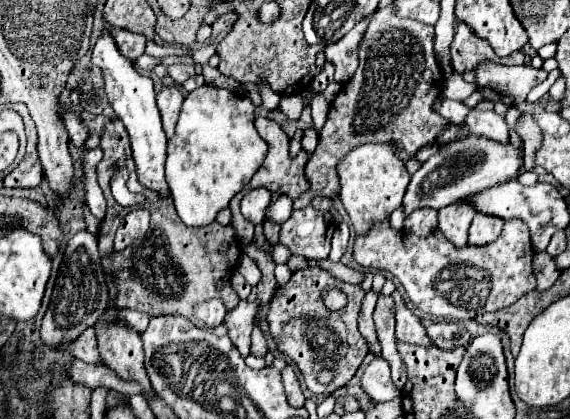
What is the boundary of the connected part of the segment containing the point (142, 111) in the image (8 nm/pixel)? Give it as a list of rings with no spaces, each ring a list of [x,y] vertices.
[[[111,29],[101,31],[101,35],[97,37],[91,61],[93,61],[93,65],[97,65],[103,71],[107,101],[111,103],[115,115],[127,127],[127,133],[131,137],[131,149],[133,149],[133,159],[135,159],[135,165],[137,165],[139,181],[145,187],[155,189],[159,195],[167,195],[169,193],[169,187],[165,183],[167,137],[165,137],[165,131],[161,127],[161,117],[159,117],[159,109],[157,109],[157,103],[155,103],[153,81],[147,75],[137,73],[133,63],[129,59],[125,59],[121,55],[121,51],[117,51],[117,43],[113,43]]]

